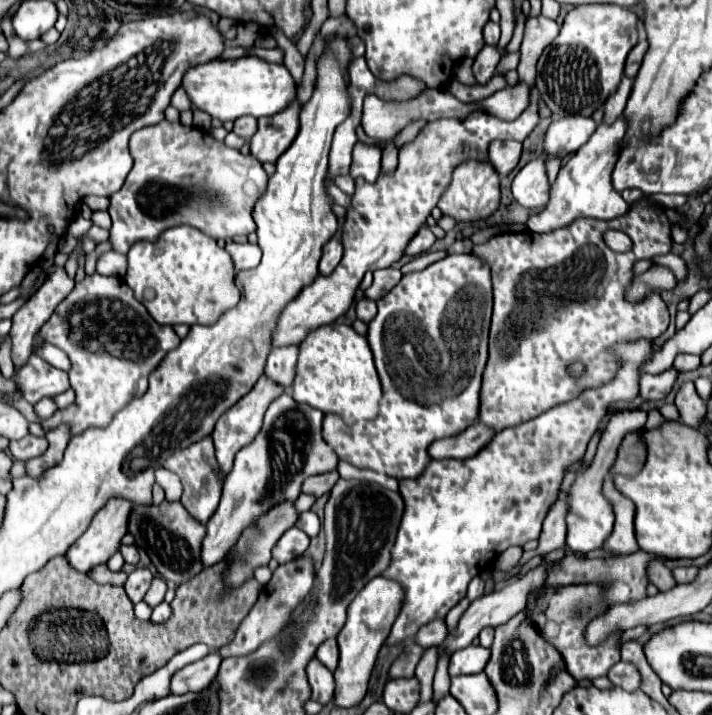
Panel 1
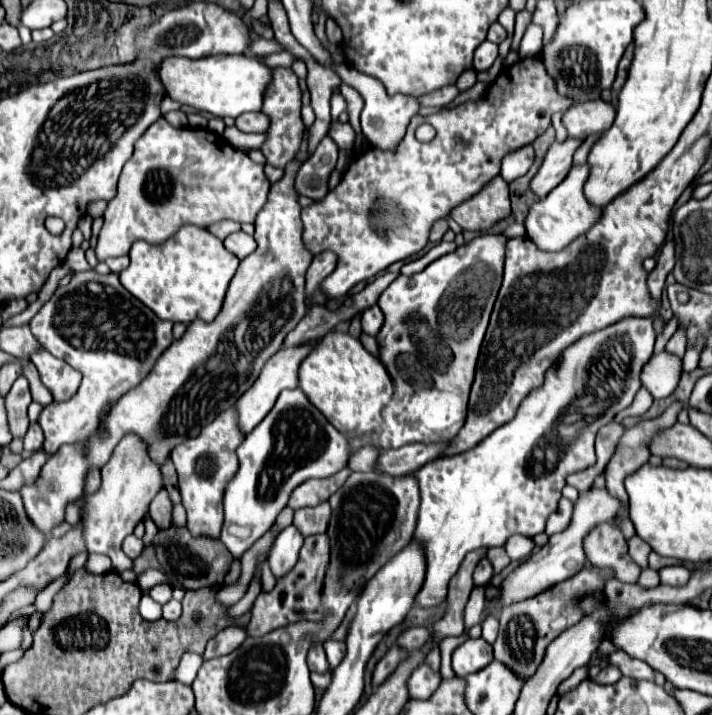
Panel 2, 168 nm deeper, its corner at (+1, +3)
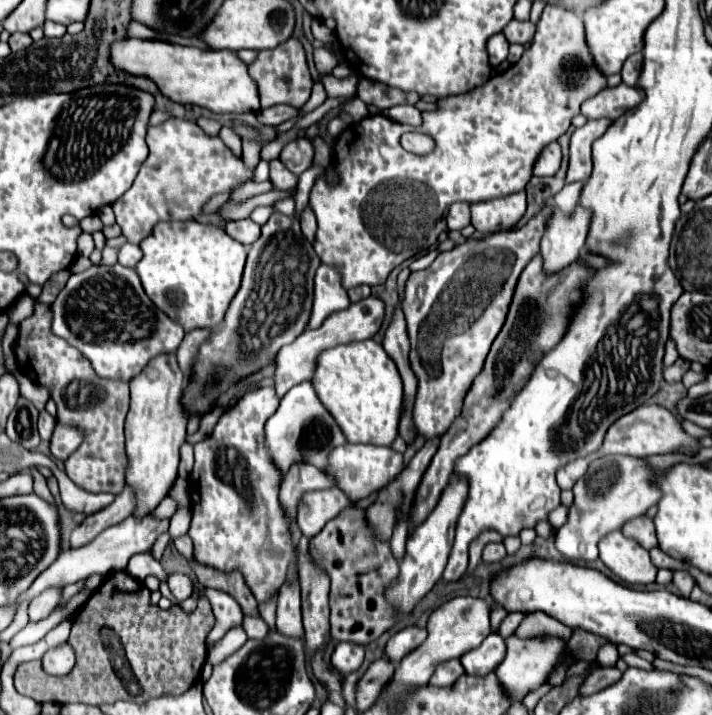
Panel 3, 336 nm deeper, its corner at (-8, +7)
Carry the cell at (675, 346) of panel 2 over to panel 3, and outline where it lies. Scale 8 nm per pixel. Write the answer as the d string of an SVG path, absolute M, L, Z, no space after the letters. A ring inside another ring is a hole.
M678 359L672 367L664 367L664 381L666 381L666 383L676 383L676 381L682 379L682 375L684 375L688 369L690 369L690 363Z

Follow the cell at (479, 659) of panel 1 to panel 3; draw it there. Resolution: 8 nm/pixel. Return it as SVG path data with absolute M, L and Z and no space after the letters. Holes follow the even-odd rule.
M490 633L480 647L464 653L460 657L466 673L470 675L478 675L478 677L484 677L488 673L492 673L500 661L504 659L506 655L506 645L504 645L504 639L498 635L498 633Z

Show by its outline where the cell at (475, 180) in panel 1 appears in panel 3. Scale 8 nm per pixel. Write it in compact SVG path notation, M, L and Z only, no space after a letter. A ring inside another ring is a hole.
M514 193L504 199L492 199L472 205L472 225L480 233L512 229L526 211L526 193Z

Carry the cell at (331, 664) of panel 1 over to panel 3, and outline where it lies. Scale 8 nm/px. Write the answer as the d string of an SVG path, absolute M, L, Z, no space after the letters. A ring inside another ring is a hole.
M338 643L332 653L332 665L340 671L342 677L356 671L364 661L364 649L354 643Z

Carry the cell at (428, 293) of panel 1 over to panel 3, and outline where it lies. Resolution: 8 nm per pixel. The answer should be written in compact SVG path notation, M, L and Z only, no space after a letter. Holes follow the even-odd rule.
M548 199L524 227L490 235L480 241L466 239L466 243L452 251L442 251L428 269L410 275L402 311L406 315L412 345L410 365L418 377L414 423L418 425L418 433L426 439L446 433L462 411L462 401L474 377L482 371L486 353L506 321L518 277L538 253L554 207L554 201Z

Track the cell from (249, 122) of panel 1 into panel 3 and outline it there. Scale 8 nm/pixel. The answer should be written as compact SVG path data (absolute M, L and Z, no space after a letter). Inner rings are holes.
M274 105L270 109L260 109L258 111L258 121L262 125L280 125L288 119L294 119L300 115L300 109L292 105Z

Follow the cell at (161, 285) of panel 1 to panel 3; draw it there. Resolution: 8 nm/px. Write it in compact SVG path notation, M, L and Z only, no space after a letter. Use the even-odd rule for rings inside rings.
M160 221L154 231L140 241L144 251L136 271L142 279L146 295L172 321L180 323L188 333L192 329L214 329L224 321L226 309L240 289L246 263L246 247L234 241L224 229L190 221Z

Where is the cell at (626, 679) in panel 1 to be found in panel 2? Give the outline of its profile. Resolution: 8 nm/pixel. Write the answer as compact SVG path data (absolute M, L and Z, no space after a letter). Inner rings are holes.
M607 665L601 669L601 673L593 679L595 683L601 683L601 685L609 685L609 683L617 683L621 679L621 671L615 667L615 665Z

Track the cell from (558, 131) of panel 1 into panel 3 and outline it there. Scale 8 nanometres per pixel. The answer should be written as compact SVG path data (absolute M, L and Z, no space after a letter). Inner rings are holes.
M626 83L606 87L596 97L582 103L582 115L586 115L588 119L600 119L600 117L618 119L622 113L636 107L644 99L642 95L644 93L640 87L630 87Z

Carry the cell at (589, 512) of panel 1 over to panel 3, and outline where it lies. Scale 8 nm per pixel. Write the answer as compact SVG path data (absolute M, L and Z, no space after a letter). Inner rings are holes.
M622 531L608 533L600 541L600 559L622 581L648 585L656 579L658 569L650 561L648 551L642 549L642 545L638 545L634 539L624 537Z

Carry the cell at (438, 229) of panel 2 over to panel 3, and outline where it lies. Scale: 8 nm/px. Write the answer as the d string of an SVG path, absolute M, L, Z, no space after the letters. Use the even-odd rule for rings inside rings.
M466 201L454 203L448 211L446 221L448 221L448 229L456 229L456 231L470 225L470 203L466 203Z

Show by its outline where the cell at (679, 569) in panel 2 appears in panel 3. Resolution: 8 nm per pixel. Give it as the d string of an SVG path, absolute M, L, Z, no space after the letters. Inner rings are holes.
M676 571L676 573L674 573L674 585L678 587L680 595L686 597L686 595L690 595L690 591L692 591L692 587L694 587L694 579L692 579L688 573Z

